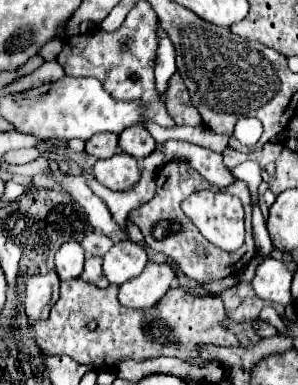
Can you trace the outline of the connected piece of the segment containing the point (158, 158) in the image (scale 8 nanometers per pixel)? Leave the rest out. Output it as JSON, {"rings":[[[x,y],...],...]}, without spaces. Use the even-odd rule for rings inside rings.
{"rings":[[[154,151],[148,159],[144,159],[144,169],[156,173],[164,163],[166,163],[166,155],[162,151]]]}

